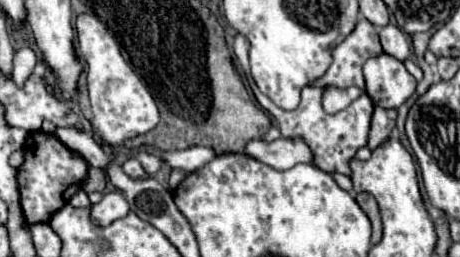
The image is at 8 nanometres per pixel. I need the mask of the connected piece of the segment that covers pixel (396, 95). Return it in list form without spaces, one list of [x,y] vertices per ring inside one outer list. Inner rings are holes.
[[[385,52],[365,62],[363,76],[367,94],[383,108],[399,108],[417,86],[417,80],[407,72],[403,62]]]

